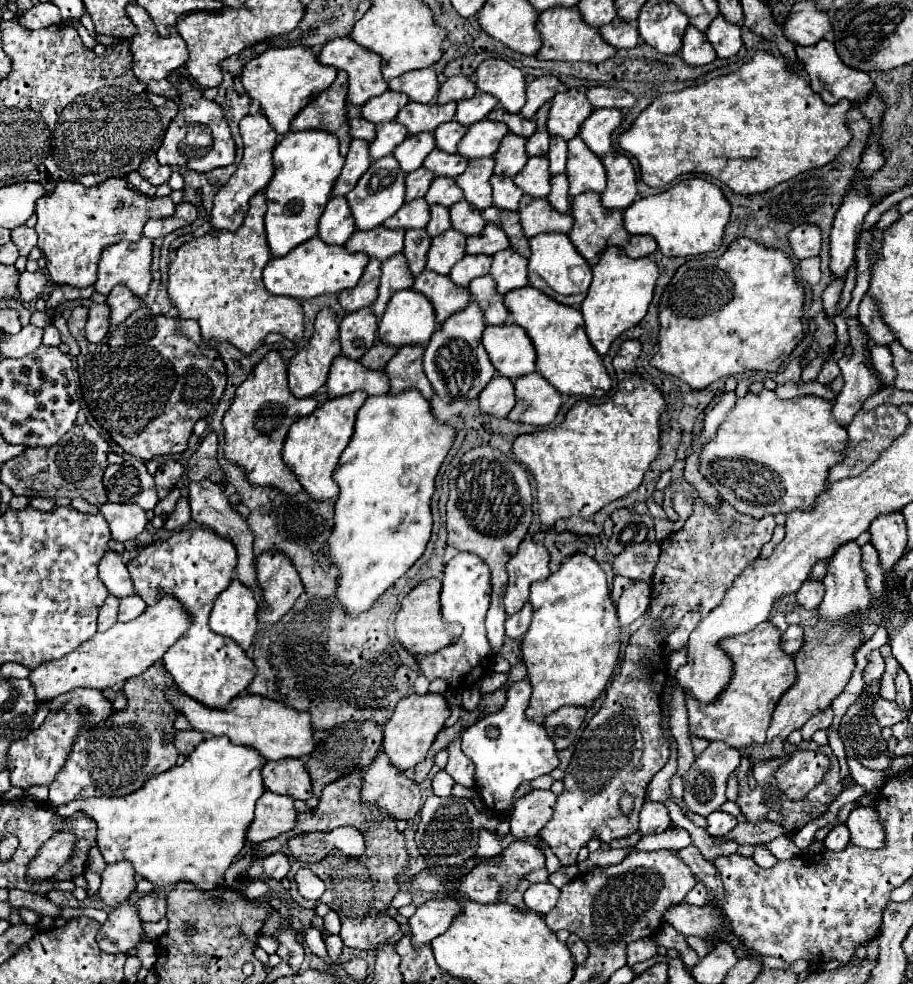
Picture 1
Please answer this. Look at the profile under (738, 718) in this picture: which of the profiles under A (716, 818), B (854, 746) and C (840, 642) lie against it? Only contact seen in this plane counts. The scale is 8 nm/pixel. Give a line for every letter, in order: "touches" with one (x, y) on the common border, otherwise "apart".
A: apart
B: apart
C: touches (775, 707)

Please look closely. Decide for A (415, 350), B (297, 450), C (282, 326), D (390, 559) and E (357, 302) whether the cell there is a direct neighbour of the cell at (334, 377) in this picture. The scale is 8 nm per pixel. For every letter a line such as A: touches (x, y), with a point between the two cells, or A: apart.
A: touches (388, 380)
B: touches (348, 394)
C: apart
D: touches (377, 394)
E: apart

